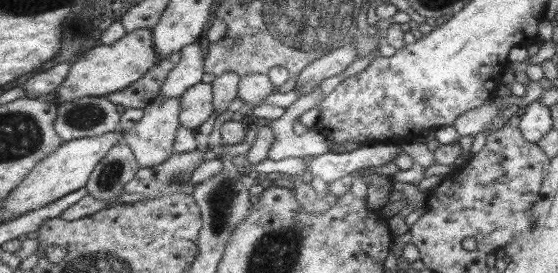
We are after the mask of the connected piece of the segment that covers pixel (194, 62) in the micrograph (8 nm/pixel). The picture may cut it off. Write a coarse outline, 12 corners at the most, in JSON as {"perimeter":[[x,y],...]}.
{"perimeter":[[201,42],[180,50],[160,96],[180,98],[205,72]]}

